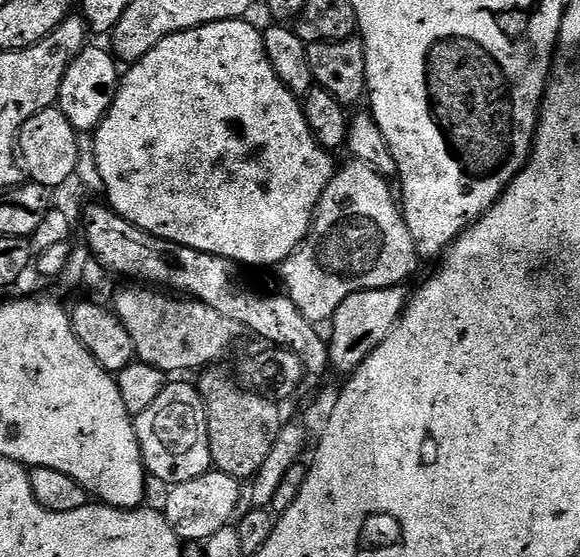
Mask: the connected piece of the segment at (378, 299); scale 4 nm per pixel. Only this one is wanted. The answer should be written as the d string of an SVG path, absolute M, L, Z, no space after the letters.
M403 287L393 289L366 289L357 291L349 295L337 307L337 311L329 322L331 328L331 337L329 333L329 359L331 360L331 369L334 372L350 375L356 369L366 366L369 355L377 351L379 344L393 331L393 327L399 322L400 315L403 314L403 308L408 303L409 293Z

